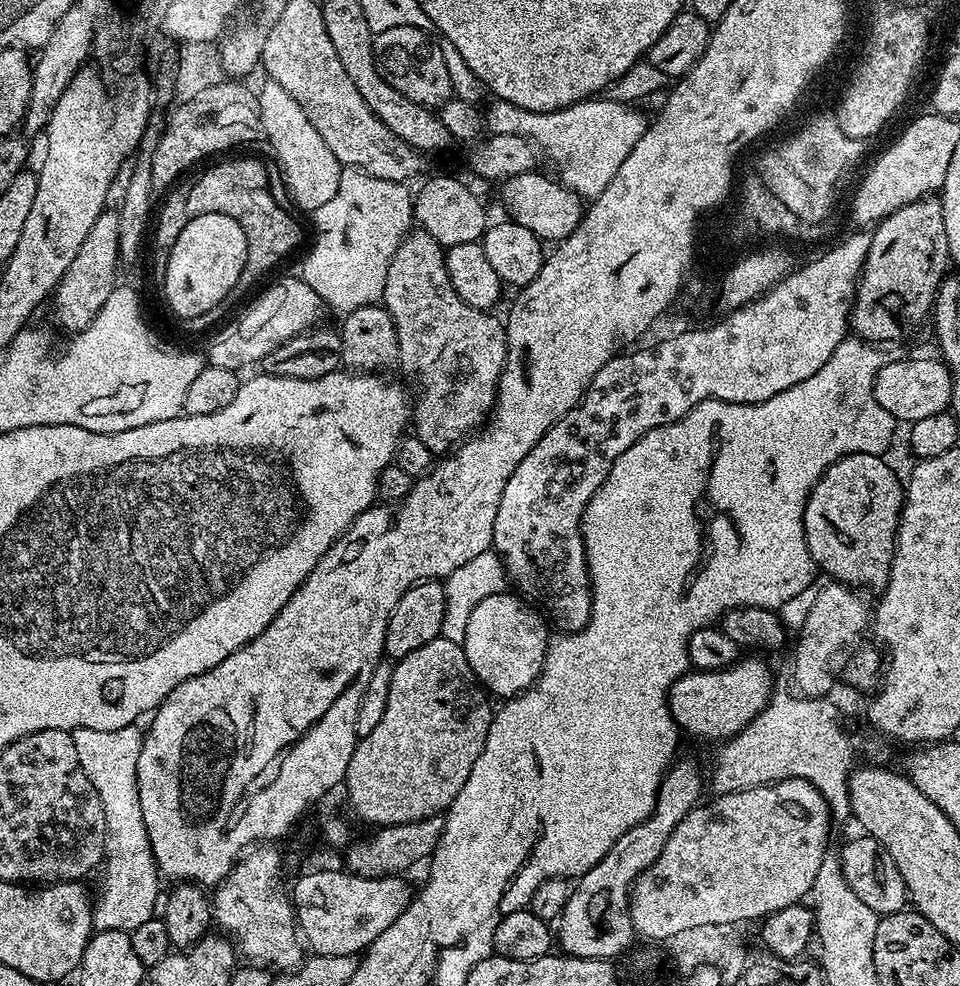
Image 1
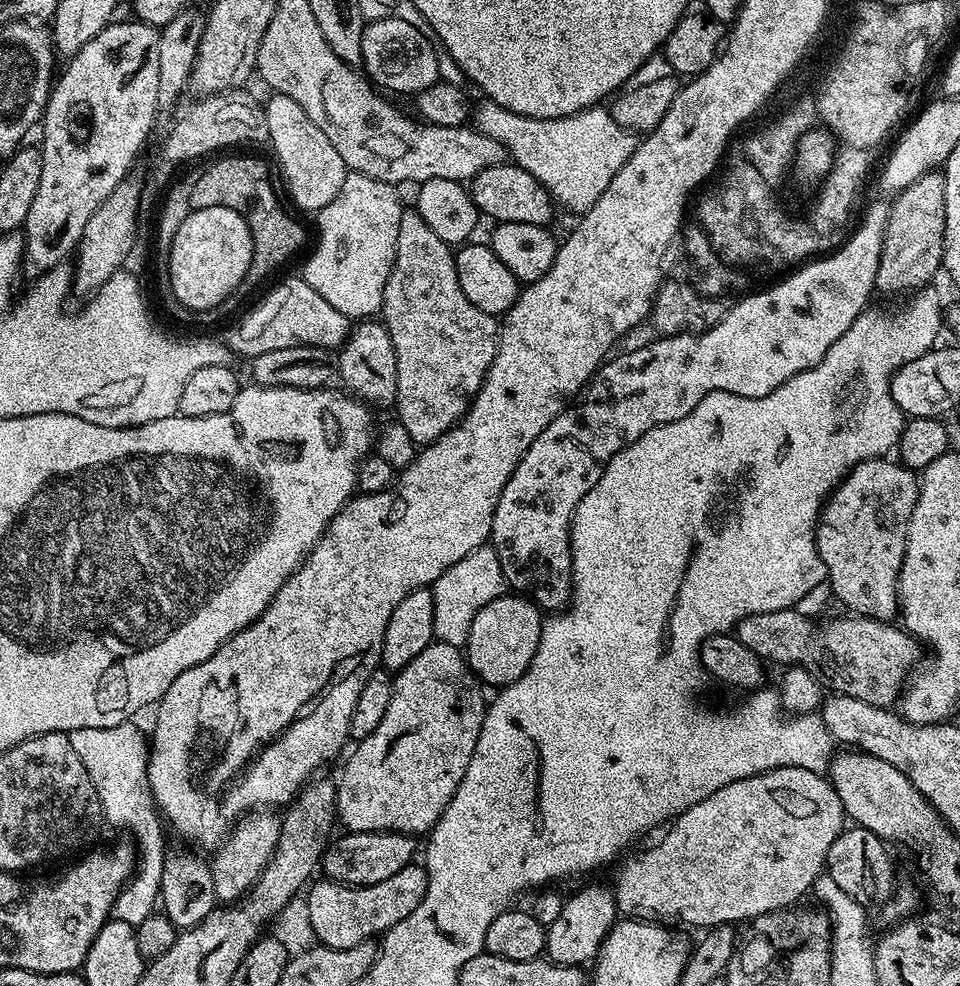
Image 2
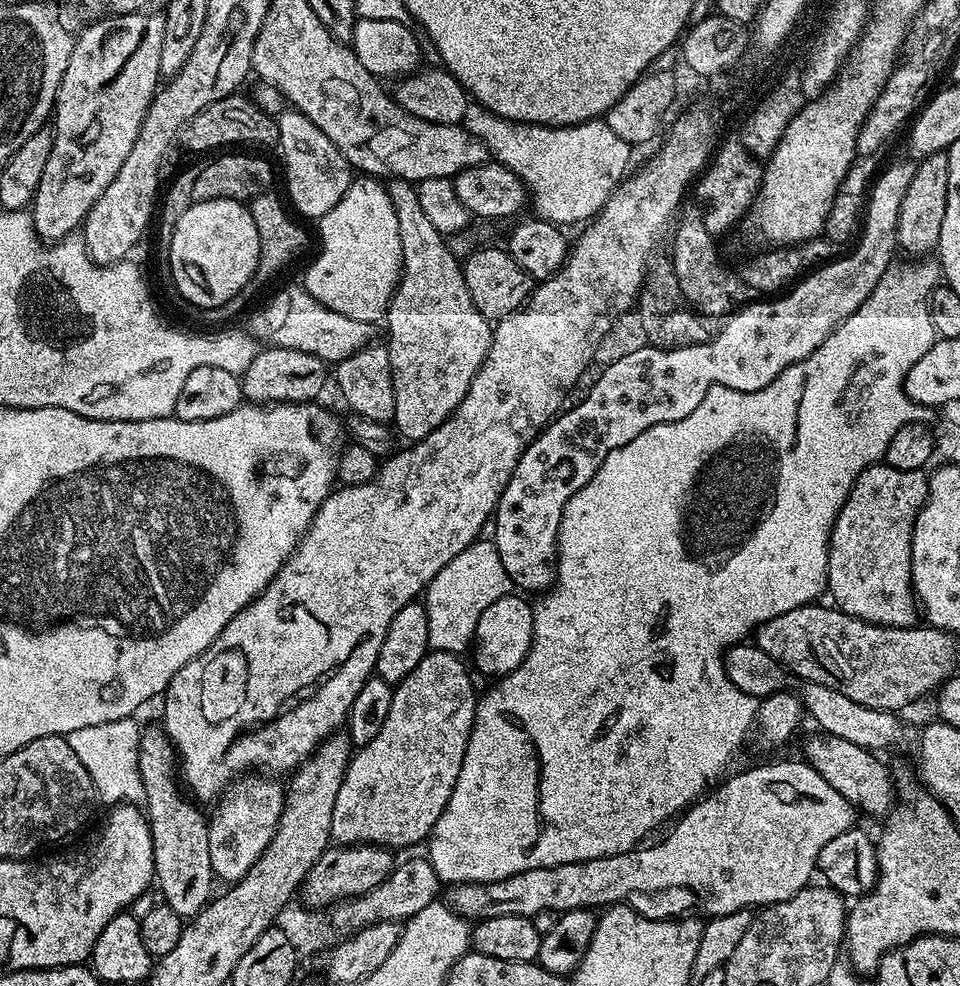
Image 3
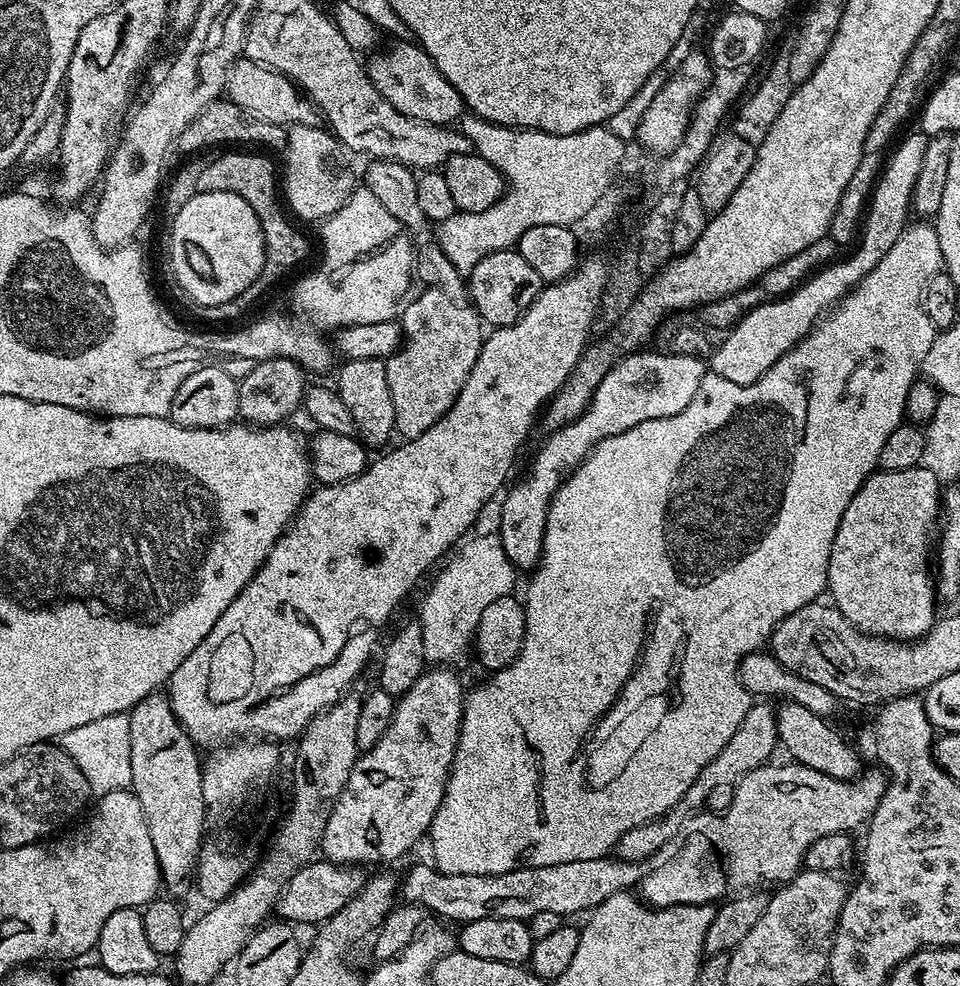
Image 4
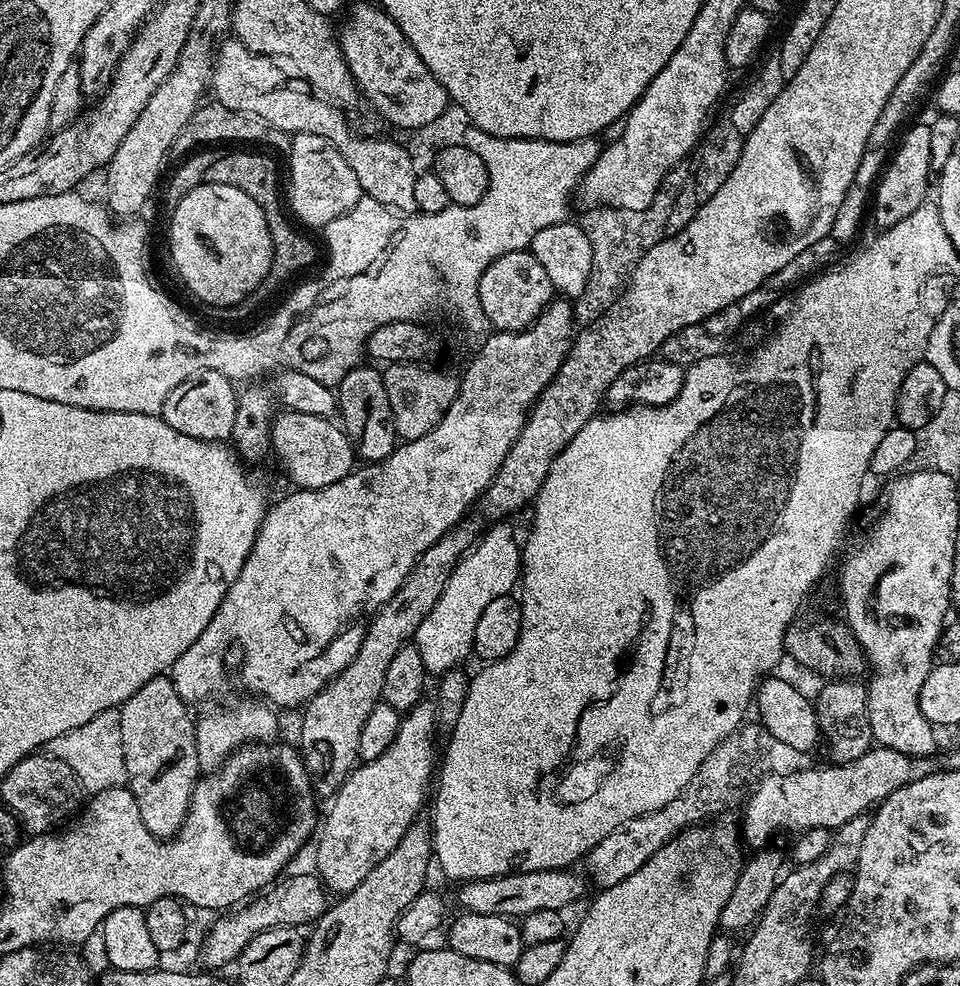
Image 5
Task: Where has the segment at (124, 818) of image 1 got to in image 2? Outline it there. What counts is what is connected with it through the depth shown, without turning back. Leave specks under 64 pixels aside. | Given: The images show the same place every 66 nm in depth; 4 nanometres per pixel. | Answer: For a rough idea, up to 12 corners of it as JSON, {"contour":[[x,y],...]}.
{"contour":[[136,722],[68,733],[104,811],[132,832],[132,879],[112,916],[157,911],[165,829]]}

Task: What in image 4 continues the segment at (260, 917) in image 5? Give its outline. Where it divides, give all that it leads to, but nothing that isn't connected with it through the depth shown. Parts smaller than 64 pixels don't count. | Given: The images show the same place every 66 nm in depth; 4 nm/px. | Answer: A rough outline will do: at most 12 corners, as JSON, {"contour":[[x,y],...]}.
{"contour":[[313,859],[290,878],[275,915],[319,926],[360,893],[363,867]]}

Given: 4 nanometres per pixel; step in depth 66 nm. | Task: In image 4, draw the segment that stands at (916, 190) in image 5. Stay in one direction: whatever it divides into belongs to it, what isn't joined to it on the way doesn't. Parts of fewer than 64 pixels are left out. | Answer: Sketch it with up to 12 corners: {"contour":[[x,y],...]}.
{"contour":[[928,136],[887,157],[860,249],[739,320],[710,357],[758,382],[870,274],[910,223]]}

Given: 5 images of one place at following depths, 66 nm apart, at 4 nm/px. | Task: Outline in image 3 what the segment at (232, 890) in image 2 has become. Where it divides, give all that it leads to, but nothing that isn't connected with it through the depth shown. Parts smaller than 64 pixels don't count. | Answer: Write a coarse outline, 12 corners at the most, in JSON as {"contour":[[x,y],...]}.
{"contour":[[275,779],[228,785],[208,820],[217,881],[241,880],[284,809]]}

